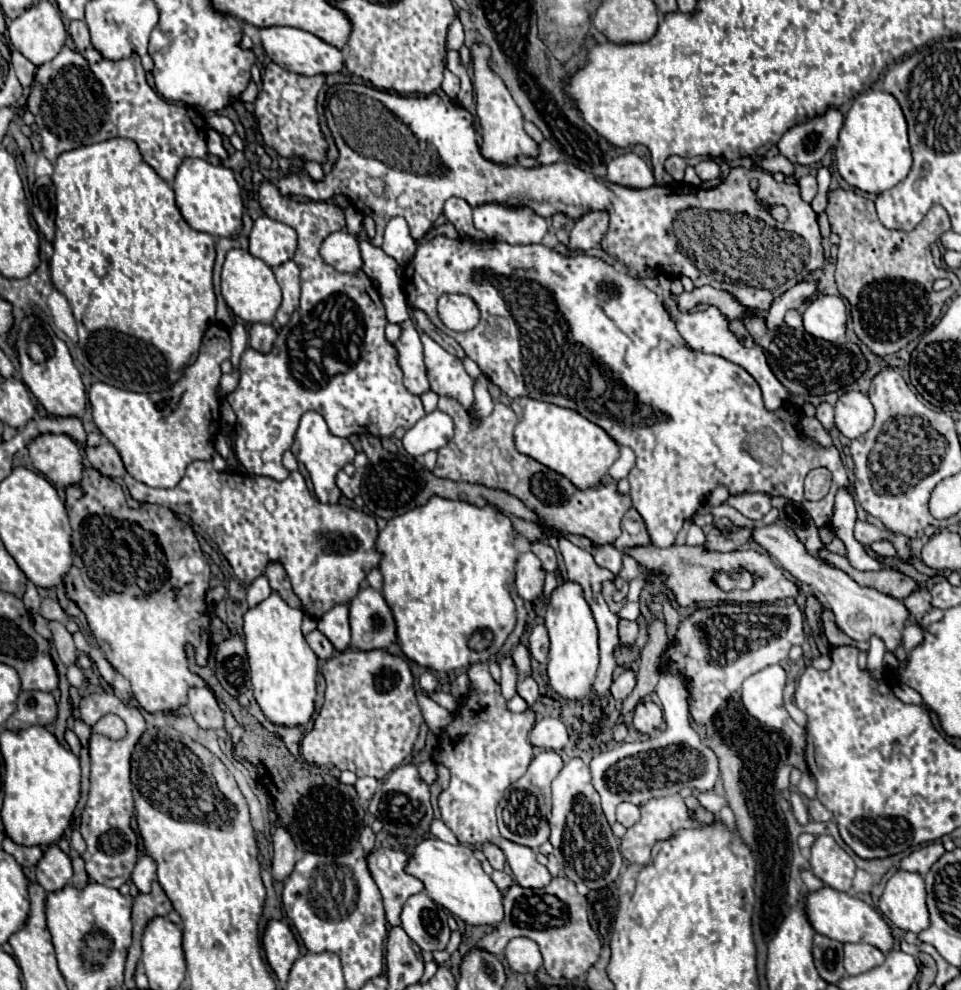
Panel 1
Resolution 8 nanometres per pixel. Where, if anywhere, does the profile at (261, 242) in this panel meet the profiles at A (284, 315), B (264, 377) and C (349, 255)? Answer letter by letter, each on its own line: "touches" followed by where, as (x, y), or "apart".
A: touches (282, 263)
B: touches (287, 225)
C: apart

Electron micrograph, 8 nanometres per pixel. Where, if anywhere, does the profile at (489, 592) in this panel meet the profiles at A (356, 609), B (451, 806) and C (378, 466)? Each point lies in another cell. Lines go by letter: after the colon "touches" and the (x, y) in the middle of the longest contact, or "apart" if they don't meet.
A: touches (391, 613)
B: touches (476, 663)
C: touches (460, 499)

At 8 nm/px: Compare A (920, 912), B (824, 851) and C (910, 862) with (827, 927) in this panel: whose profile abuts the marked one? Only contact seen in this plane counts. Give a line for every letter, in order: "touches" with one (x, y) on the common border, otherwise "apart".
A: touches (883, 916)
B: touches (837, 889)
C: apart

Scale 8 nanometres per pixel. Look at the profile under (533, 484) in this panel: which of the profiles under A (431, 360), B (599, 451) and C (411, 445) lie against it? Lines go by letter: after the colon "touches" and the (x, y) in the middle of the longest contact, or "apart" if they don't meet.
A: touches (457, 401)
B: touches (546, 465)
C: touches (453, 426)

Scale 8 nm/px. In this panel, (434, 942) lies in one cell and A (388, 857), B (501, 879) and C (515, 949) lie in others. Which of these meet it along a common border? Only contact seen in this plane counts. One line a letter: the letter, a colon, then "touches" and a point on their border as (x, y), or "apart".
A: touches (405, 902)
B: apart
C: apart

